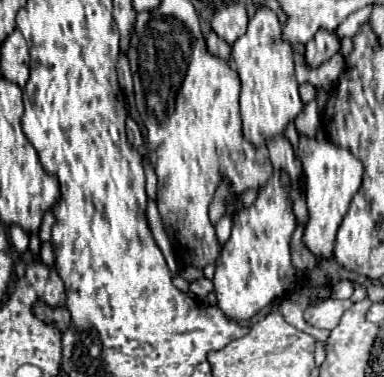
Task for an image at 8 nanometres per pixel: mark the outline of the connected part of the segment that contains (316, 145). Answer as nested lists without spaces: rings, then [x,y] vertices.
[[[307,136],[299,138],[297,158],[303,164],[307,182],[305,182],[305,196],[307,196],[307,208],[309,208],[309,224],[303,234],[303,242],[307,248],[319,258],[319,256],[333,256],[333,242],[337,228],[343,220],[343,216],[349,210],[349,202],[357,194],[365,166],[359,158],[355,158],[347,148],[341,148],[329,140],[315,142]]]

